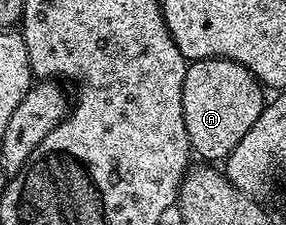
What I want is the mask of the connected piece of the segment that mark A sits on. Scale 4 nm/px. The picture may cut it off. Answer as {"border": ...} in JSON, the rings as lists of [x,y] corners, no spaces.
{"border":[[[195,59],[185,68],[183,77],[183,125],[187,125],[190,148],[202,155],[205,161],[224,161],[229,154],[247,137],[251,125],[259,121],[261,110],[265,108],[267,95],[262,84],[252,71],[230,59]]]}

